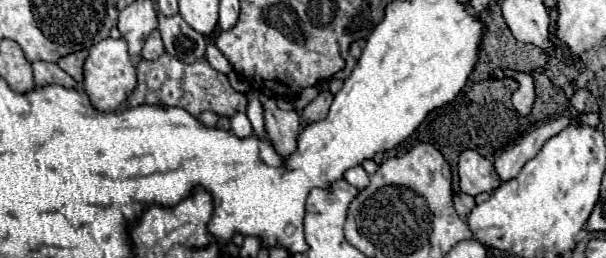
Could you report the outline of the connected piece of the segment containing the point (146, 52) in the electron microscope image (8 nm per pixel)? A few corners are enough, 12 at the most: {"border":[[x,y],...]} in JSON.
{"border":[[158,30],[148,36],[142,58],[156,60],[164,54],[164,44]]}

